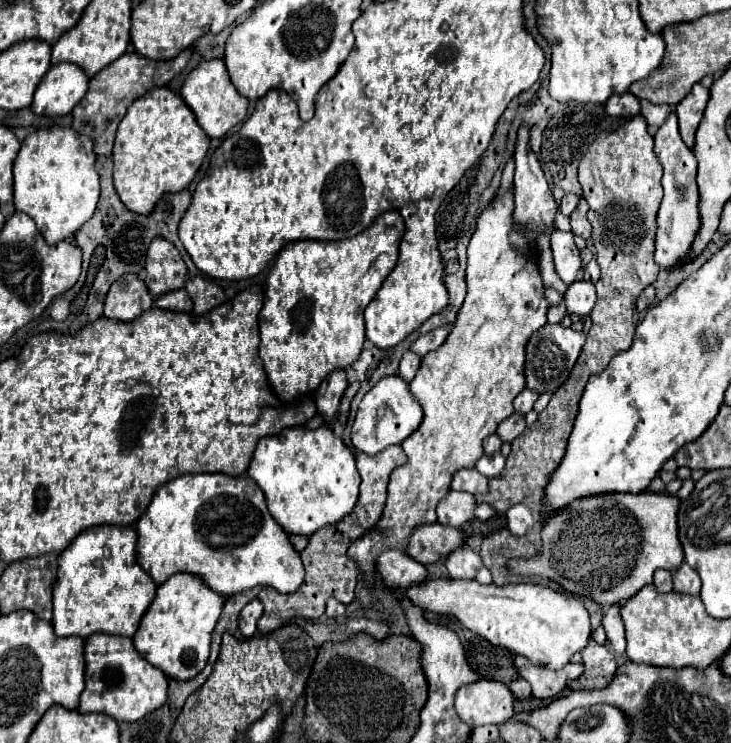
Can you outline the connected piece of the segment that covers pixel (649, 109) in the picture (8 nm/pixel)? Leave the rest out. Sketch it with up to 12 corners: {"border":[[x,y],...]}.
{"border":[[640,99],[640,113],[660,127],[674,107]]}

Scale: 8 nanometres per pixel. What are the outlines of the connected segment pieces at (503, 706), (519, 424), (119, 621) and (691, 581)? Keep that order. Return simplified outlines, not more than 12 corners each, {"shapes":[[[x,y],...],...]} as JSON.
{"shapes":[[[480,679],[458,691],[468,727],[500,725],[514,715],[514,695]],[[512,413],[498,427],[502,441],[514,441],[526,429],[522,413]],[[96,525],[58,557],[58,637],[132,637],[156,585],[132,527]],[[684,561],[674,571],[674,591],[698,595],[700,575]]]}

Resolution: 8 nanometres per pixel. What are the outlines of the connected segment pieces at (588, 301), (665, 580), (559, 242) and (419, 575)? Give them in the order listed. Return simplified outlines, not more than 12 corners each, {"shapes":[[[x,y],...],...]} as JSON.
{"shapes":[[[590,279],[574,281],[564,293],[568,313],[588,317],[596,303]],[[654,573],[654,587],[660,593],[672,591],[672,573]],[[552,231],[556,273],[572,283],[582,269],[570,231]],[[388,549],[376,569],[390,587],[408,589],[426,579],[426,567],[404,551]]]}

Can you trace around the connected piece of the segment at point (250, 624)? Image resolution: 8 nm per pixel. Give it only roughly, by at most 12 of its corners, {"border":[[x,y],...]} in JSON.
{"border":[[250,601],[238,615],[244,637],[256,633],[262,615],[262,603]]}

